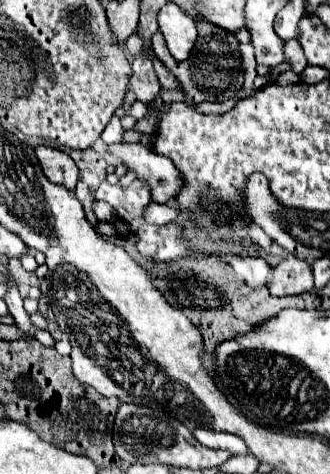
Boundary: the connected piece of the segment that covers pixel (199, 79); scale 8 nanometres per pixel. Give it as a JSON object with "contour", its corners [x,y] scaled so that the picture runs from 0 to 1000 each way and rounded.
{"contour":[[[618,42],[600,46],[600,84],[594,84],[594,97],[588,97],[570,127],[533,131],[515,118],[503,89],[497,89],[485,68],[473,68],[461,76],[461,105],[491,127],[491,135],[545,169],[558,198],[570,207],[582,207],[594,219],[606,219],[606,215],[673,215],[679,207],[703,207],[739,177],[739,152],[733,152],[733,127],[727,127],[715,76],[697,72],[691,63],[673,63],[673,59],[630,51]]]}

